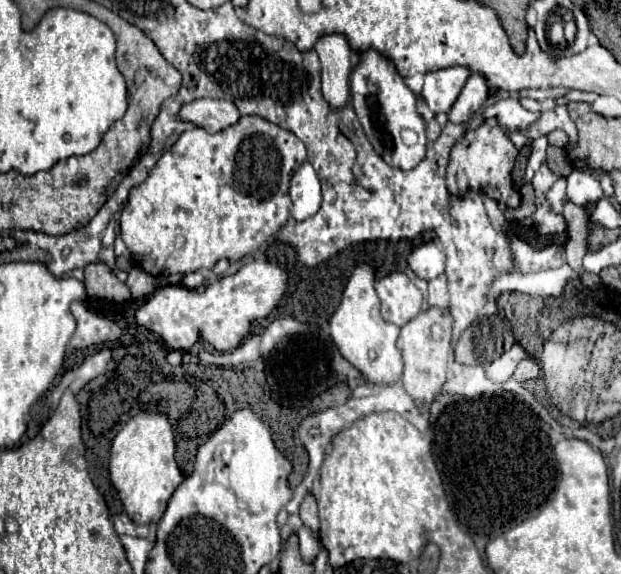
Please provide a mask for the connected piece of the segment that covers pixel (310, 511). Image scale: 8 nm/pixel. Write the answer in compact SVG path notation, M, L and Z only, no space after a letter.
M306 495L306 499L304 499L304 503L302 503L302 507L300 507L300 519L302 519L302 523L312 531L312 535L314 535L314 539L318 541L320 539L320 531L318 531L318 527L320 527L320 521L318 521L318 509L316 509L316 499L312 497L312 495Z

